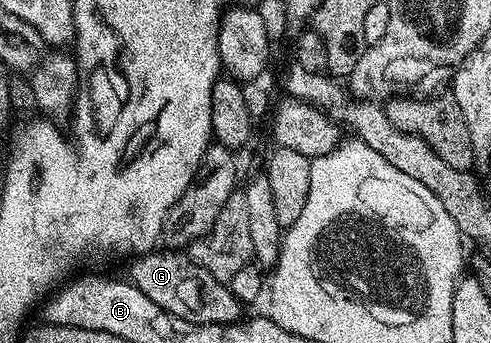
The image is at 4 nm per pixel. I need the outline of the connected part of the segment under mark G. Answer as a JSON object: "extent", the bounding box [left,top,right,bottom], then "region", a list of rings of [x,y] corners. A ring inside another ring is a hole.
{"extent":[130,250,240,324],"region":[[[175,250],[159,251],[144,252],[130,261],[130,283],[135,284],[137,290],[145,294],[145,298],[157,302],[161,310],[169,310],[169,314],[177,314],[177,318],[185,318],[185,322],[194,324],[233,324],[240,319],[240,300],[224,281],[215,280],[213,274],[197,266],[190,255],[180,254]]]}

